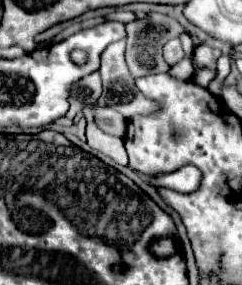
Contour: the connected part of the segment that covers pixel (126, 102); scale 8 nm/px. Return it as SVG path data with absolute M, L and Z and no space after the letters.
M118 40L102 52L100 74L104 92L98 102L118 110L124 116L152 112L152 108L146 108L146 98L134 86L134 78L130 76L128 66L124 62L124 48L126 42Z

